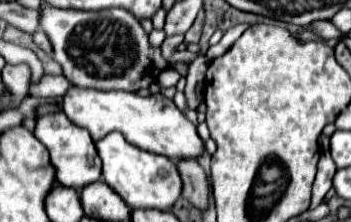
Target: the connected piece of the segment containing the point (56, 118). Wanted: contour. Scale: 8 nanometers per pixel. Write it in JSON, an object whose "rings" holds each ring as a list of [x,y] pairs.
{"rings":[[[50,113],[50,115],[40,117],[36,121],[34,135],[50,151],[52,163],[58,169],[58,183],[62,183],[64,187],[82,191],[82,187],[88,187],[102,179],[102,161],[100,161],[94,141],[90,139],[90,133],[86,129],[80,129],[74,123],[70,123],[70,119],[64,113]]]}

